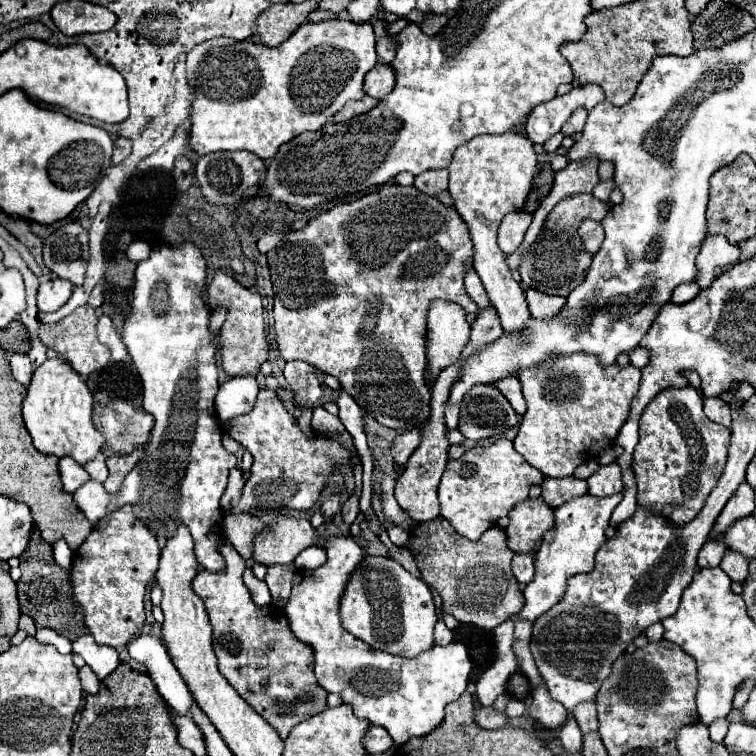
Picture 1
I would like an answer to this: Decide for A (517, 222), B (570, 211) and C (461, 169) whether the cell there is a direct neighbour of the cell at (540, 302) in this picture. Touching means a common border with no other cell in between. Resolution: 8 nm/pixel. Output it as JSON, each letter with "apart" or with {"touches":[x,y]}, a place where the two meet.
{"A":"apart","B":{"touches":[545,293]},"C":{"touches":[526,302]}}

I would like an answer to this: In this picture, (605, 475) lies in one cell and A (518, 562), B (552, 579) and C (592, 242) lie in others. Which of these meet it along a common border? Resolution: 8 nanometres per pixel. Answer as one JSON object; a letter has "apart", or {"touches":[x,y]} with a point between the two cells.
{"A":"apart","B":{"touches":[604,496]},"C":"apart"}

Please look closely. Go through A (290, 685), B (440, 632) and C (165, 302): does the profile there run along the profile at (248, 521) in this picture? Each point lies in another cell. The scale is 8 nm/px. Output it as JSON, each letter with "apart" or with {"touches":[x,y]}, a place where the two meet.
{"A":{"touches":[234,547]},"B":"apart","C":{"touches":[222,525]}}

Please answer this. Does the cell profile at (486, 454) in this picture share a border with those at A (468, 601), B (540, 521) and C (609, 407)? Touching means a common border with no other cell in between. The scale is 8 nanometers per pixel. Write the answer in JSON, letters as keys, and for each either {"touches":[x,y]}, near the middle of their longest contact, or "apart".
{"A":{"touches":[463,535]},"B":{"touches":[515,505]},"C":{"touches":[527,460]}}

